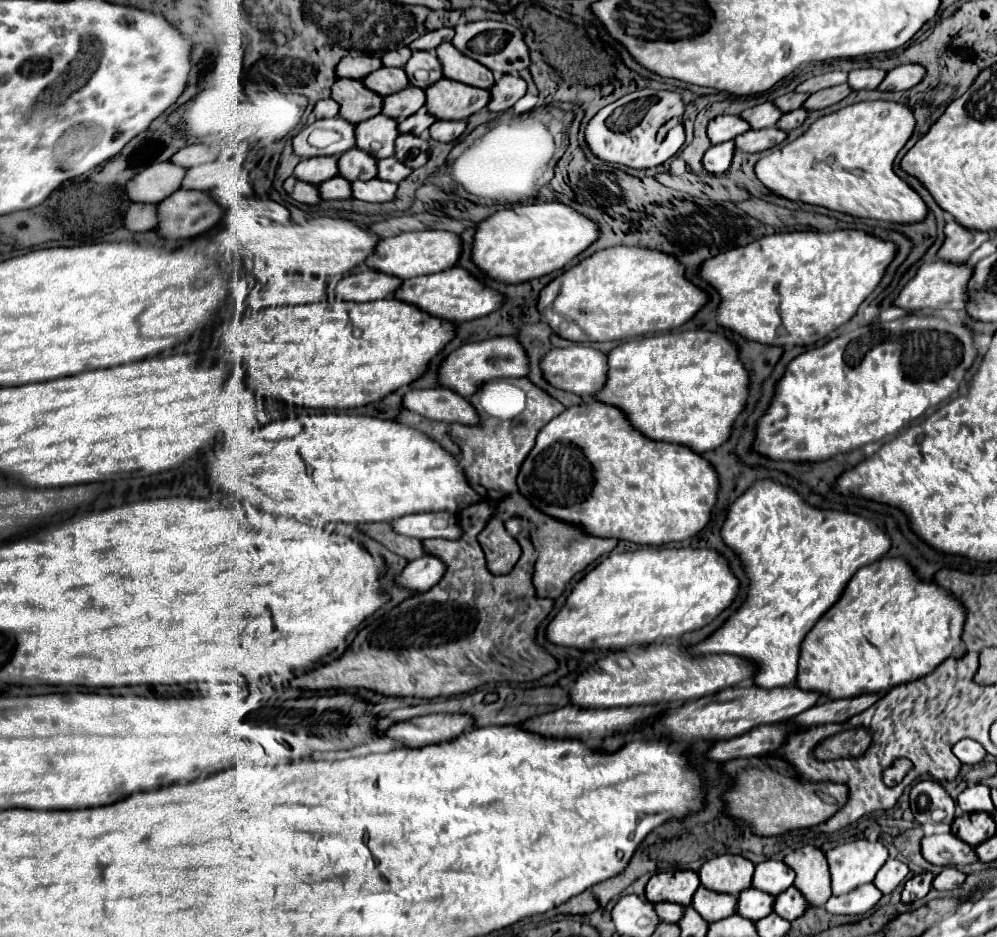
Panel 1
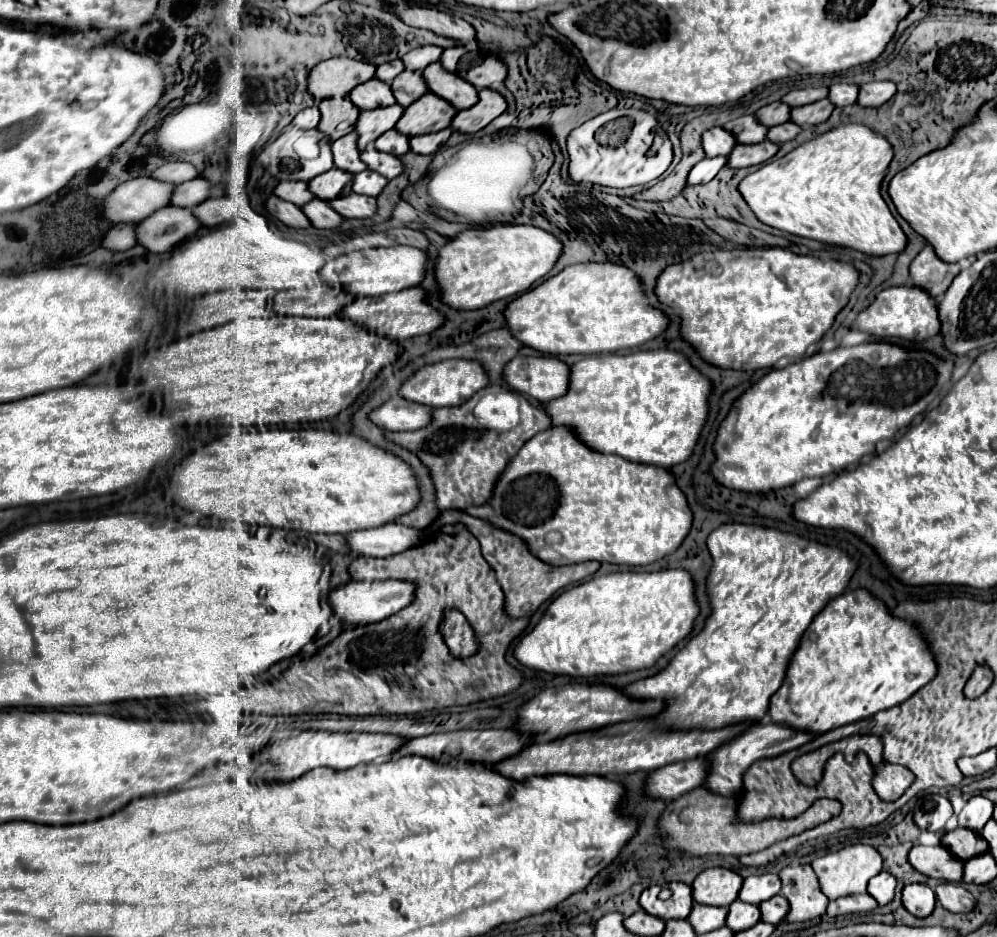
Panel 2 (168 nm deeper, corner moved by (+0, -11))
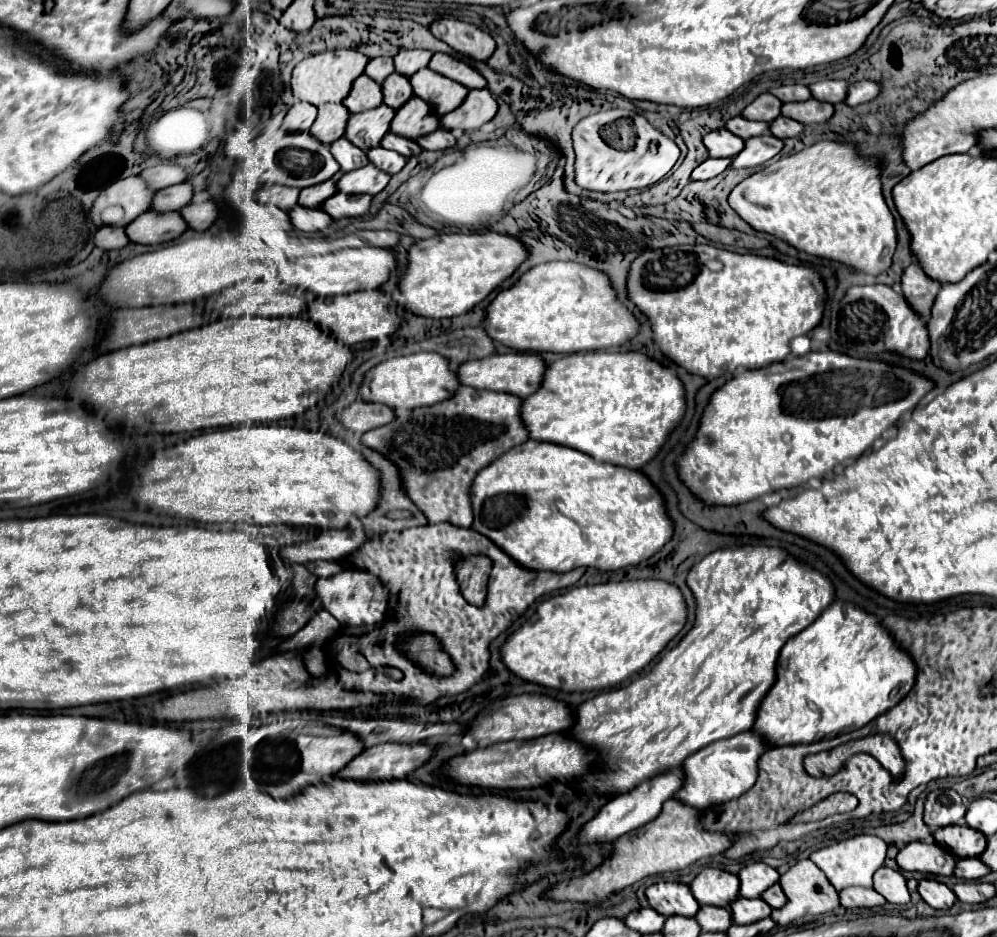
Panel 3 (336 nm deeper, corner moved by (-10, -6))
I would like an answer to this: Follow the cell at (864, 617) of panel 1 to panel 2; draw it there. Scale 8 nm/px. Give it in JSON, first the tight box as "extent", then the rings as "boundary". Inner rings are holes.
{"extent":[771,589,937,733],"boundary":[[[865,589],[845,591],[835,597],[827,607],[811,621],[811,627],[803,633],[797,653],[791,655],[791,667],[787,667],[787,679],[783,687],[771,697],[771,721],[785,723],[795,731],[827,733],[831,729],[869,719],[877,711],[891,709],[907,701],[915,691],[927,685],[937,675],[937,663],[931,655],[927,641],[919,635],[913,623],[895,619],[889,609]]]}

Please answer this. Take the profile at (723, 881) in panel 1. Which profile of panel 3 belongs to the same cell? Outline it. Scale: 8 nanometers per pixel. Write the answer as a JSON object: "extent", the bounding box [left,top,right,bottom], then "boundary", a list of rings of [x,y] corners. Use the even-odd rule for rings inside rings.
{"extent":[691,868,739,908],"boundary":[[[705,868],[691,882],[691,892],[697,902],[727,908],[739,896],[739,876],[719,868]]]}

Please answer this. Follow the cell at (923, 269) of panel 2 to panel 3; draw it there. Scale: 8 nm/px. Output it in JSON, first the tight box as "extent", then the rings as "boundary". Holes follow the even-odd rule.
{"extent":[903,262,941,320],"boundary":[[[913,262],[903,274],[903,294],[909,298],[909,304],[921,314],[921,318],[929,320],[931,306],[935,296],[941,290],[941,282],[929,278],[919,262]]]}

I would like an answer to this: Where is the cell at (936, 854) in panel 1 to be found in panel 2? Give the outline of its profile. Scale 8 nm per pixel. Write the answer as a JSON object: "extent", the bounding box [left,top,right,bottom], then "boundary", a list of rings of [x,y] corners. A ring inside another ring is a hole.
{"extent":[907,845,963,883],"boundary":[[[915,845],[909,851],[907,859],[913,865],[913,869],[917,869],[919,873],[923,873],[927,877],[941,879],[941,881],[951,881],[951,883],[961,883],[963,863],[959,859],[955,859],[941,845],[937,845],[937,847]]]}

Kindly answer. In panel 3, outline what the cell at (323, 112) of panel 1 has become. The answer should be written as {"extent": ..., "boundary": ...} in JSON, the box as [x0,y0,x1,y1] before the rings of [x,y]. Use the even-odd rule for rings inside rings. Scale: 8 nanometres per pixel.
{"extent":[283,102,317,132],"boundary":[[[297,102],[289,108],[285,120],[283,120],[283,126],[287,130],[293,130],[293,132],[303,132],[303,130],[309,130],[311,124],[315,122],[317,118],[317,108],[309,102]]]}

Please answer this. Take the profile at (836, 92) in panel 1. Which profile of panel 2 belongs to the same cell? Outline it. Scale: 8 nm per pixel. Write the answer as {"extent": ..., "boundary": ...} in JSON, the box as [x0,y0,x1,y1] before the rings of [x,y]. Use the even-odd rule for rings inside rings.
{"extent":[791,99,835,125],"boundary":[[[821,99],[821,101],[815,101],[815,103],[809,103],[809,105],[801,105],[801,107],[793,107],[791,109],[791,121],[797,123],[797,125],[819,125],[823,123],[831,111],[835,107],[829,103],[829,99]]]}

